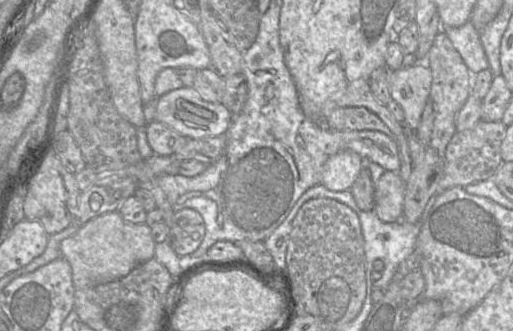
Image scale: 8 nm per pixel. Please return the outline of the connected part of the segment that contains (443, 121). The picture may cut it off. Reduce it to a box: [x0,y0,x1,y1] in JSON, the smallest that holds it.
[415,30,473,157]

